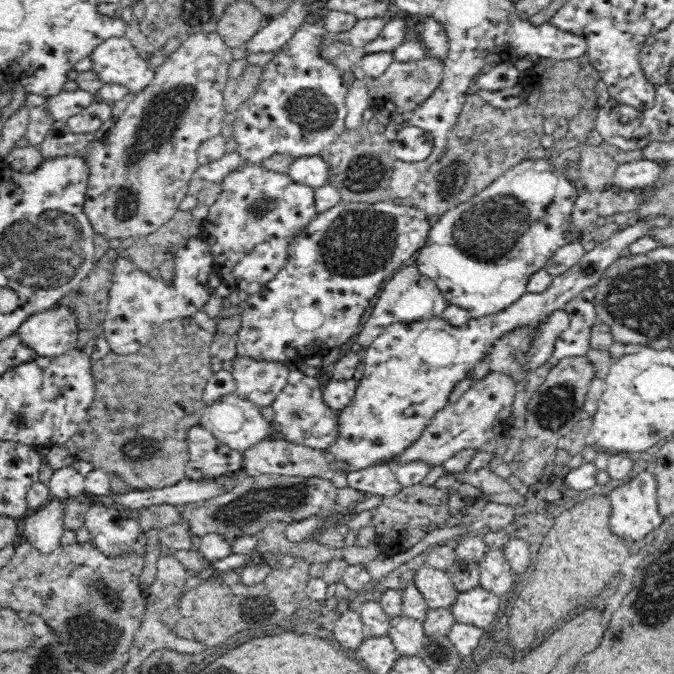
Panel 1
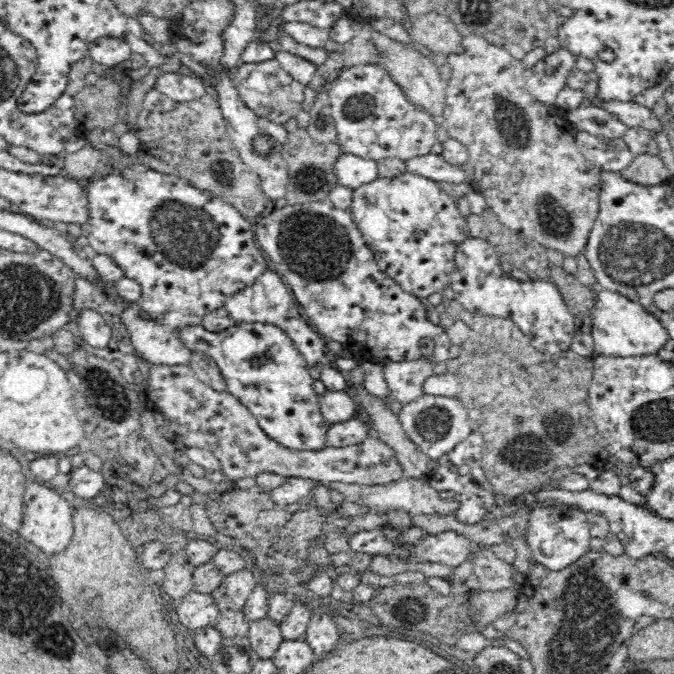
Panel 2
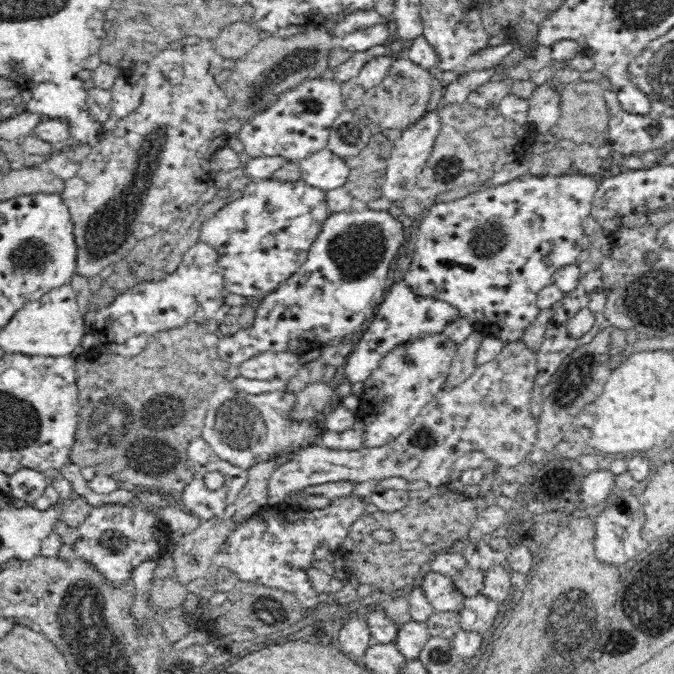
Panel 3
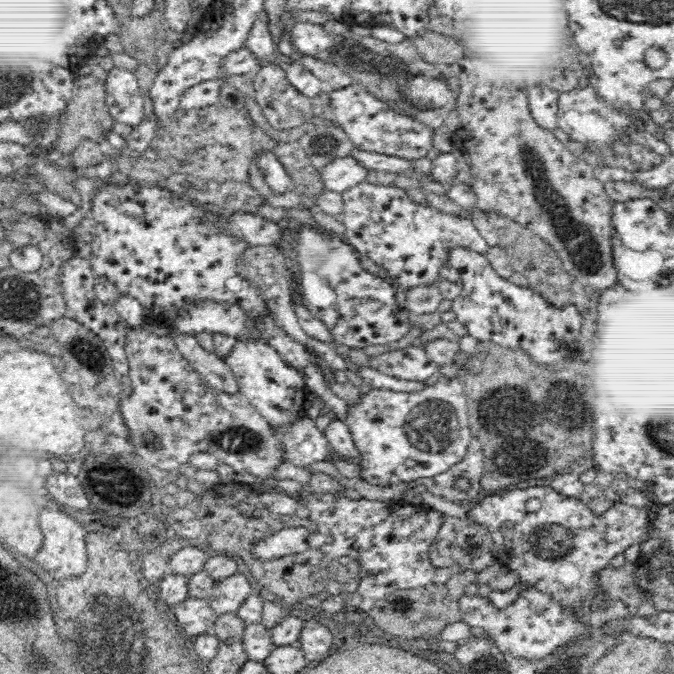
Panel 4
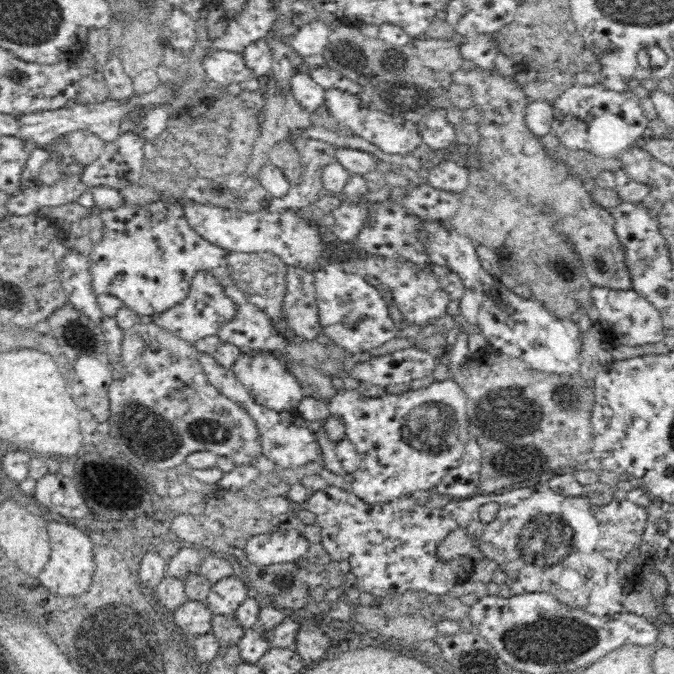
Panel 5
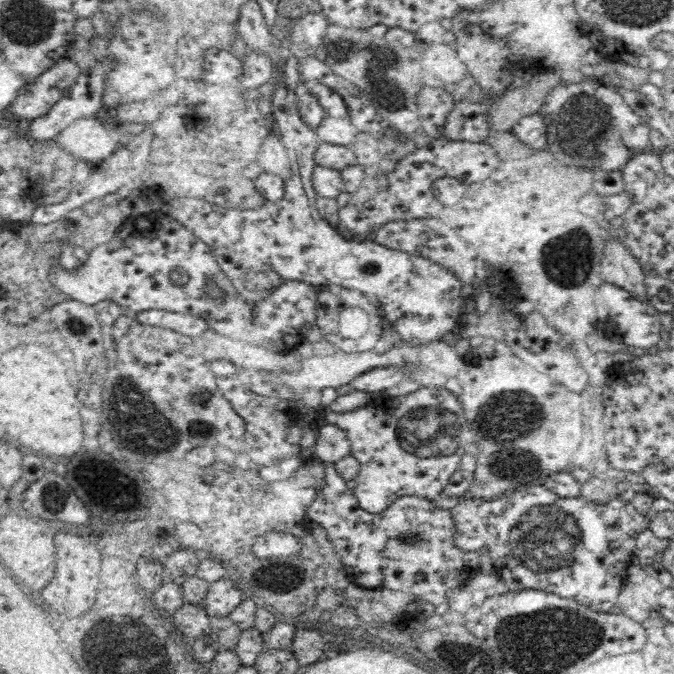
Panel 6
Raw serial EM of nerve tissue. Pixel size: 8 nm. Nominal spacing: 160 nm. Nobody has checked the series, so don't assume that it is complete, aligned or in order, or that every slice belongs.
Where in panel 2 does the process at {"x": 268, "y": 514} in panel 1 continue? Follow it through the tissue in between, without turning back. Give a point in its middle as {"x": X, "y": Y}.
{"x": 414, "y": 496}

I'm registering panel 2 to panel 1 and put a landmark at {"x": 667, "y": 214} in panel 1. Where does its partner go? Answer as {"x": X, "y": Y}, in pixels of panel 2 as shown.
{"x": 6, "y": 214}

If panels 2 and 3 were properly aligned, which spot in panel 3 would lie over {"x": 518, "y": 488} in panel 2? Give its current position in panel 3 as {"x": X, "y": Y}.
{"x": 155, "y": 488}

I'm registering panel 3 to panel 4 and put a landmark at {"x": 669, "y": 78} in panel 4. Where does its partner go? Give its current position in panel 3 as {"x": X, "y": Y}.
{"x": 4, "y": 78}

